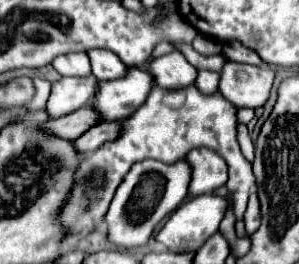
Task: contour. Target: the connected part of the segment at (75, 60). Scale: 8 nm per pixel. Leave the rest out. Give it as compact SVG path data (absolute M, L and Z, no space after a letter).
M62 54L52 60L52 68L60 76L88 76L90 72L90 62L86 54Z

